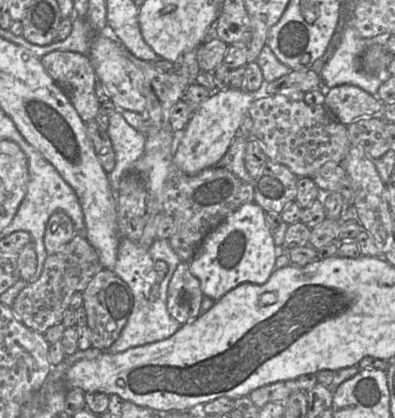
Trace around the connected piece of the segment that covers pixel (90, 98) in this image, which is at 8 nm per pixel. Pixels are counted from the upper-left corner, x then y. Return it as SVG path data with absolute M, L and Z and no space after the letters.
M55 50L45 54L41 62L49 76L66 94L81 120L84 123L93 120L100 104L95 94L97 77L90 57L77 52Z

